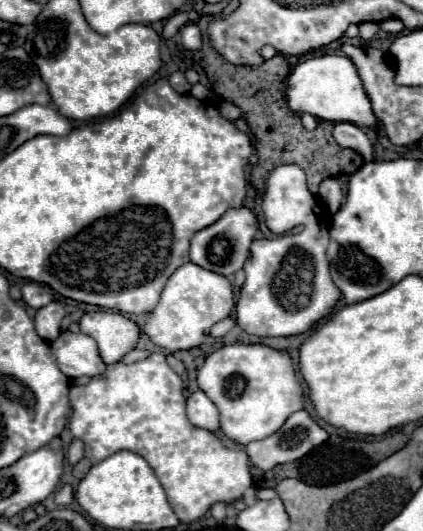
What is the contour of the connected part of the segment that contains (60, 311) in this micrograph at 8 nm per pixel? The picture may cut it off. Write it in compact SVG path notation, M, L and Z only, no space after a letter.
M51 302L37 310L35 314L35 330L43 340L55 340L59 336L59 324L65 316L65 308L61 302Z

